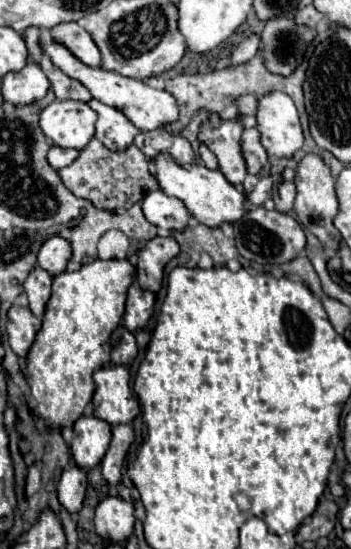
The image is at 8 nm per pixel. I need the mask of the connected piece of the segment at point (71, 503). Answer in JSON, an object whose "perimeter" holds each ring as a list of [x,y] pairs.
{"perimeter":[[[71,466],[63,470],[57,492],[59,492],[59,502],[71,512],[77,514],[81,510],[81,502],[85,498],[87,490],[87,474],[79,466]]]}

